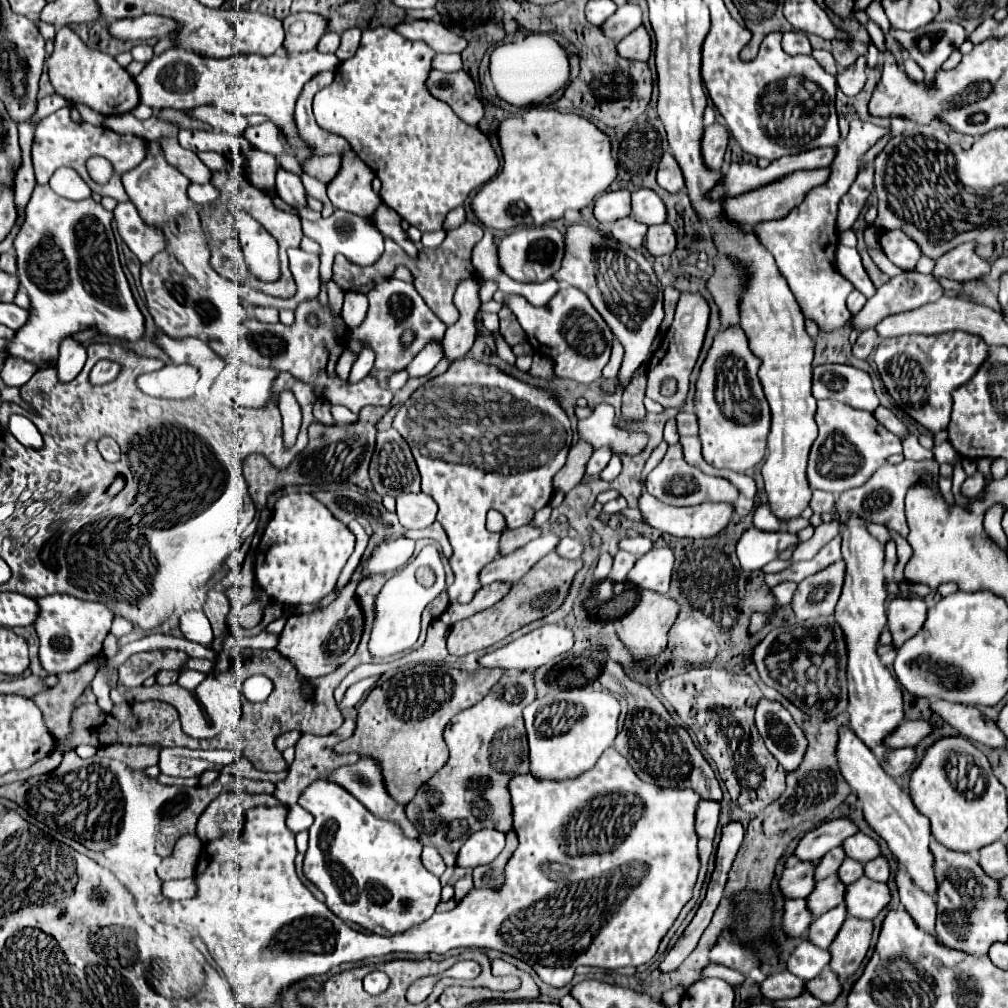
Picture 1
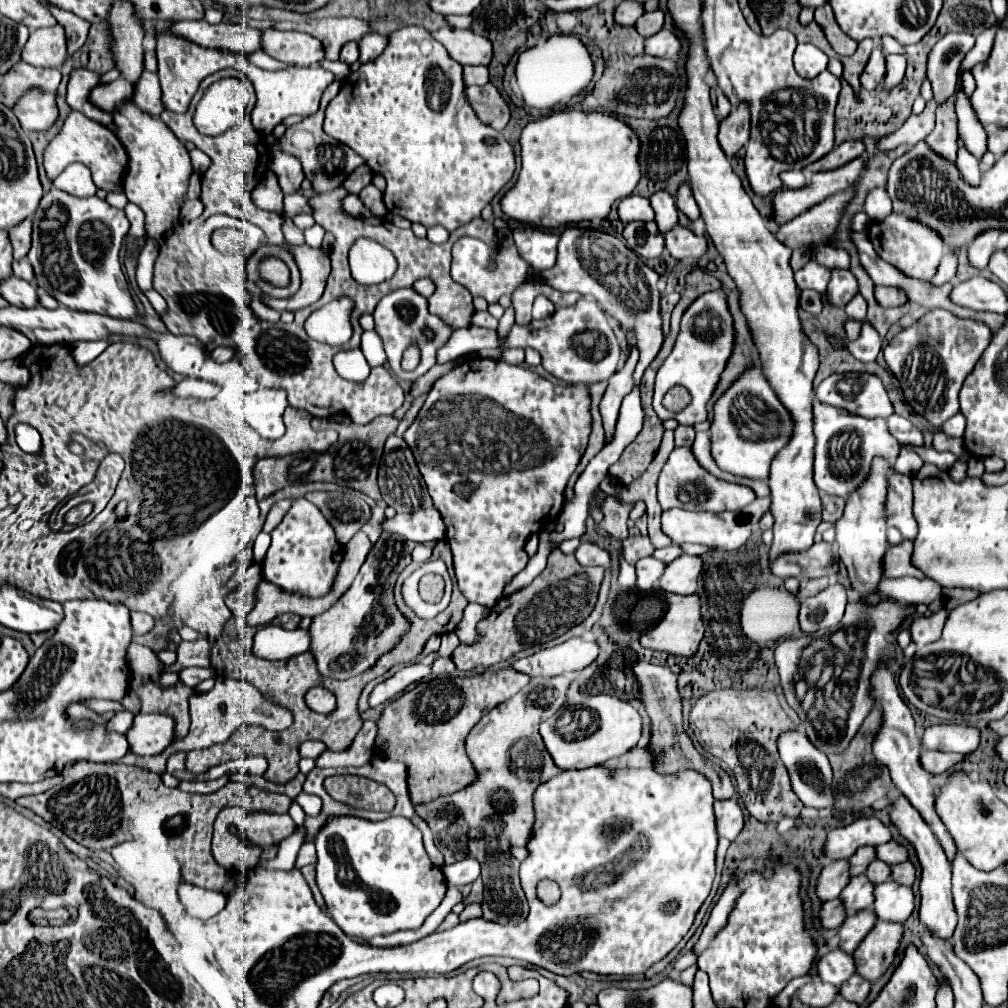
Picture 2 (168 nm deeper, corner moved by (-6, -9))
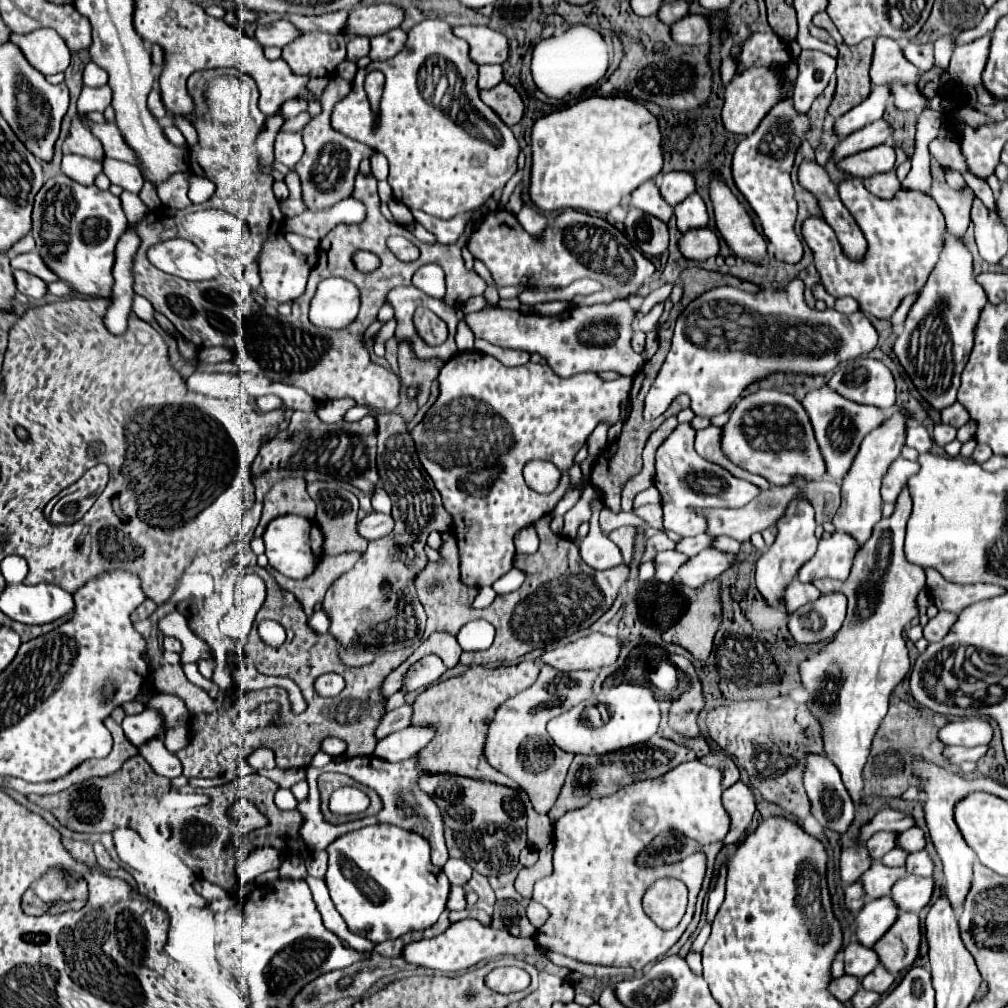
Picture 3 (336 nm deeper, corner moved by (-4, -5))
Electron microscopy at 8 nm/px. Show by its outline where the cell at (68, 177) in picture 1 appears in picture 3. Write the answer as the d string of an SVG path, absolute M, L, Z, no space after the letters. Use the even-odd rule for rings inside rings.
M77 154L63 156L63 162L61 162L61 174L85 186L91 186L95 176L101 174L101 170L103 170L101 162L85 158L85 156L77 156Z

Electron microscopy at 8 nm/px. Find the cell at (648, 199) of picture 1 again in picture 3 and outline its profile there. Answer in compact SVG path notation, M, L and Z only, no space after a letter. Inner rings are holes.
M669 172L663 176L659 192L663 200L671 208L675 208L677 204L681 204L681 200L685 200L691 192L695 192L695 180L687 172Z

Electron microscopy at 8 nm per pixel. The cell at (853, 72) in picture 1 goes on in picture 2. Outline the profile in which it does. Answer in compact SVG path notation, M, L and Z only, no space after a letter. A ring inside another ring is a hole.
M875 48L861 74L861 86L865 90L875 90L883 78L885 78L885 54L881 48Z

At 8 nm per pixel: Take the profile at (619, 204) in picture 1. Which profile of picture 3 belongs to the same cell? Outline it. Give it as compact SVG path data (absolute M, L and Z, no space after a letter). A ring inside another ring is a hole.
M653 180L641 184L633 194L631 194L631 202L629 202L633 208L639 208L641 212L645 214L651 214L651 216L657 216L659 220L663 222L669 222L673 210L671 206L661 198L659 194L659 188Z

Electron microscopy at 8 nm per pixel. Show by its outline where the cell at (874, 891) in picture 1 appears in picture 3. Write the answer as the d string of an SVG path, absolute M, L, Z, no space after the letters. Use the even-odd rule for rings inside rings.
M907 874L891 888L891 898L899 910L919 912L925 908L933 894L933 878L921 878Z

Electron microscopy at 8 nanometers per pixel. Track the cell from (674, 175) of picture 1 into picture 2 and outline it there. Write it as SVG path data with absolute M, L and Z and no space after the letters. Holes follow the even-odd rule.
M683 184L683 186L679 188L677 208L679 208L689 220L697 220L697 218L699 218L701 212L699 212L699 206L697 206L697 202L695 202L695 198L693 198L693 192L691 192L689 184Z

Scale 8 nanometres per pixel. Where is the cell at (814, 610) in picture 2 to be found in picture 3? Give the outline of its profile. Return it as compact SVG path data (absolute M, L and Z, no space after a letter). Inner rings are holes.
M829 592L797 608L789 616L789 632L797 642L823 642L829 640L845 620L847 600L843 592Z

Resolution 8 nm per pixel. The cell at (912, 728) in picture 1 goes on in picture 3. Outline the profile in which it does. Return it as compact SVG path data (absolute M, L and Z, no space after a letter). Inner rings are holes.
M983 718L949 722L939 732L939 740L943 744L953 744L953 746L959 746L959 748L988 747L991 736L993 736L991 726Z

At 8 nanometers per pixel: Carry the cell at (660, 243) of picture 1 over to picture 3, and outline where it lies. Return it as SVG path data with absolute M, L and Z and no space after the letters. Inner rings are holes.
M693 228L679 238L679 250L689 260L707 260L719 254L719 236L709 228Z

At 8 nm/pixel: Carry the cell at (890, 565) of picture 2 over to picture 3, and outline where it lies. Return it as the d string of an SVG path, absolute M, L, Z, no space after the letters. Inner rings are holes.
M903 488L891 518L883 518L875 526L869 542L857 552L849 578L845 582L837 582L837 580L813 580L811 582L822 594L831 592L831 590L839 590L849 600L845 624L837 630L833 640L825 644L823 650L819 650L815 656L801 660L799 676L801 676L803 688L813 696L807 702L807 708L821 724L823 752L839 768L843 776L843 784L855 802L859 802L859 792L863 788L861 770L863 770L863 764L867 762L873 734L887 714L889 694L909 672L909 656L907 656L907 646L903 640L903 628L919 614L917 594L925 588L925 570L921 566L909 564L903 554L905 528L907 528L909 516L911 516L911 498L909 498L907 488Z

